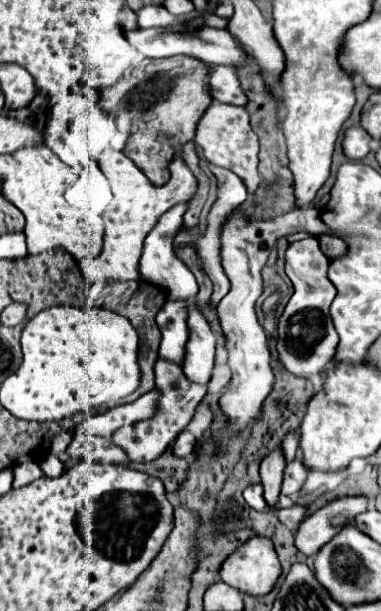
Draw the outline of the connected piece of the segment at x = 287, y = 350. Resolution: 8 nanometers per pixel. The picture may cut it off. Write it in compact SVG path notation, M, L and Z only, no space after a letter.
M315 236L289 244L285 254L285 274L293 282L295 292L279 318L277 350L283 366L295 376L309 378L311 374L325 370L335 356L339 336L335 334L329 316L329 306L335 298L335 286L327 276L327 266L329 266L329 258L321 252L319 240Z

